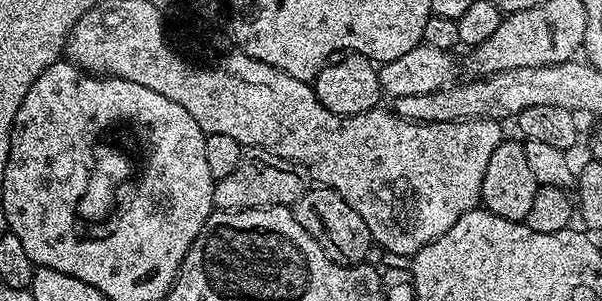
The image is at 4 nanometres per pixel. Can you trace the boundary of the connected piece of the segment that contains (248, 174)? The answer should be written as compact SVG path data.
M259 146L246 147L241 156L241 164L229 172L229 176L218 179L213 188L214 209L221 210L260 210L266 206L294 206L309 189L308 167L297 164L288 158L277 156L271 150Z

